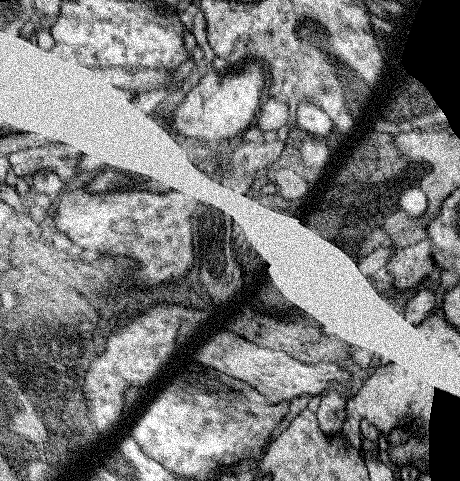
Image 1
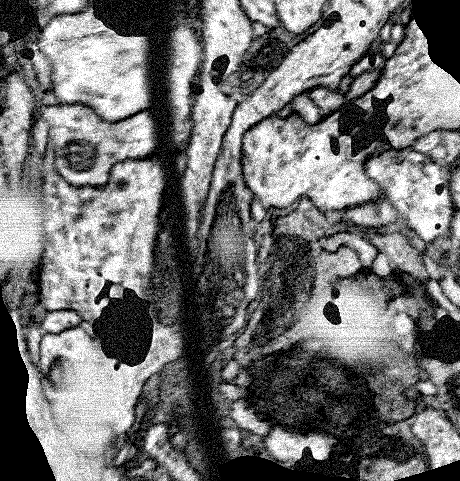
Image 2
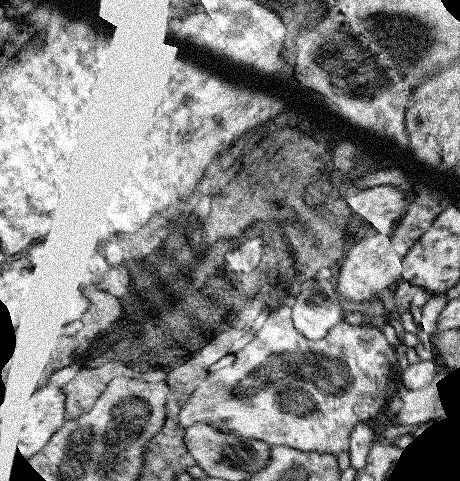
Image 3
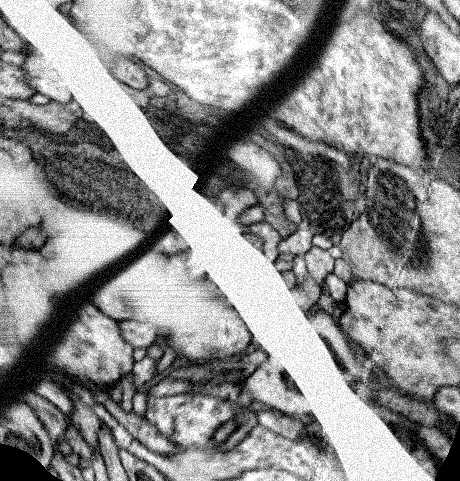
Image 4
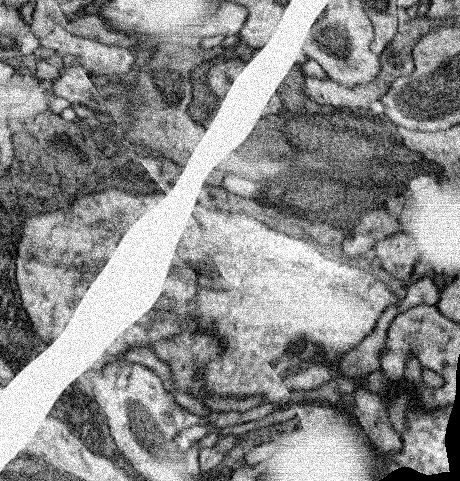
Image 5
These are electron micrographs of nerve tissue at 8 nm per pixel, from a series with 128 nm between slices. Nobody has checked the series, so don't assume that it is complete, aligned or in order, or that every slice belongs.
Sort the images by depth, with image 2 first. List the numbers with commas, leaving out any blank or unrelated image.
2, 1, 5, 3, 4

